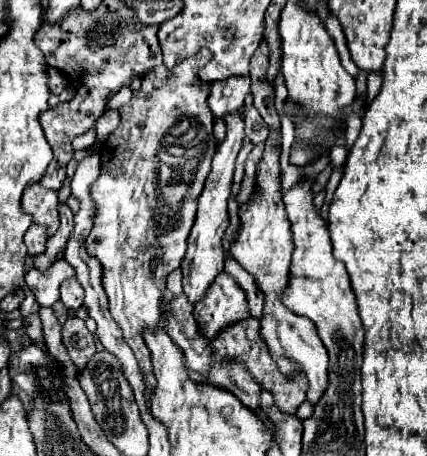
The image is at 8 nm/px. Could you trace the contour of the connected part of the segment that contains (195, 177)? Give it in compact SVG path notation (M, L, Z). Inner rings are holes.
M201 49L197 55L187 57L187 59L183 59L181 63L177 63L177 65L171 69L171 73L163 73L163 71L159 71L159 69L151 69L149 73L145 73L139 91L135 91L133 97L131 97L131 101L119 109L121 121L119 121L117 129L107 137L105 145L101 147L101 163L103 163L103 167L101 167L99 179L95 181L95 185L93 185L93 189L91 189L91 191L93 191L93 201L97 203L97 217L95 217L95 227L93 227L93 231L89 233L89 237L87 237L87 249L89 249L89 253L91 253L93 257L97 257L97 259L101 261L101 265L103 265L103 289L105 289L105 293L107 293L107 297L109 297L109 311L111 311L113 319L119 323L119 327L123 329L123 339L125 339L127 345L133 349L133 353L135 353L135 357L137 357L137 361L139 361L141 375L143 375L145 385L147 385L147 399L149 399L151 387L155 385L155 377L153 377L153 373L151 373L151 353L149 353L147 345L145 345L141 333L143 333L143 329L157 329L157 327L159 327L159 319L161 319L161 291L163 291L163 287L165 287L165 283L155 283L155 279L151 279L151 259L159 257L159 259L161 259L161 265L171 265L171 271L179 269L179 265L181 265L181 261L183 261L183 257L185 257L187 237L189 237L189 231L191 231L193 221L195 221L197 197L199 197L201 191L203 191L203 183L205 183L205 177L207 177L209 171L211 171L211 159L213 159L215 147L217 147L217 141L215 141L215 135L213 135L213 113L211 113L211 109L209 109L209 103L207 103L209 93L211 93L211 83L201 81L199 75L197 75L197 71L199 71L201 67L205 67L211 57L213 57L213 55L209 53L209 49Z

